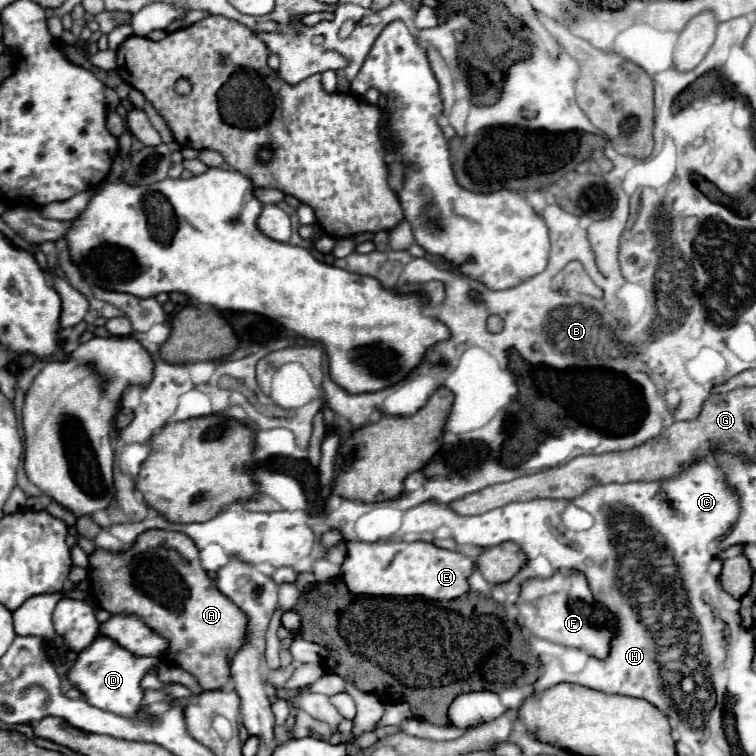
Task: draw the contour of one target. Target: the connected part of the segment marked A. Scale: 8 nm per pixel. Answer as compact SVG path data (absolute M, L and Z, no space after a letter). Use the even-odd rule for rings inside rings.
M146 530L128 550L106 552L96 548L88 558L88 594L94 594L92 598L100 608L110 614L134 614L142 618L152 630L170 640L170 650L164 654L164 660L194 674L206 690L218 688L230 680L230 660L244 644L244 626L248 618L244 618L244 612L232 600L216 590L216 584L200 566L198 548L186 534L172 530Z

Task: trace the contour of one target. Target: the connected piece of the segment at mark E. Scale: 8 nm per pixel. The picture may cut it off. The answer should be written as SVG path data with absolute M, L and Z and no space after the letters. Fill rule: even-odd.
M346 542L346 558L340 574L352 594L370 596L424 596L430 600L452 600L468 592L468 576L474 572L474 560L460 552L438 548L430 542Z

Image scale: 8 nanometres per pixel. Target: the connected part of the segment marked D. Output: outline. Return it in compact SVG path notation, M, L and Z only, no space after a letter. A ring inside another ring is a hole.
M102 636L102 638L96 638L92 646L84 648L78 654L76 662L70 668L68 678L72 680L72 684L76 684L76 688L86 696L86 700L92 706L98 706L102 710L108 710L120 716L134 716L136 714L134 710L138 708L142 698L140 680L156 664L158 664L158 658L138 658L128 650L116 646L116 642L112 642L110 638Z

